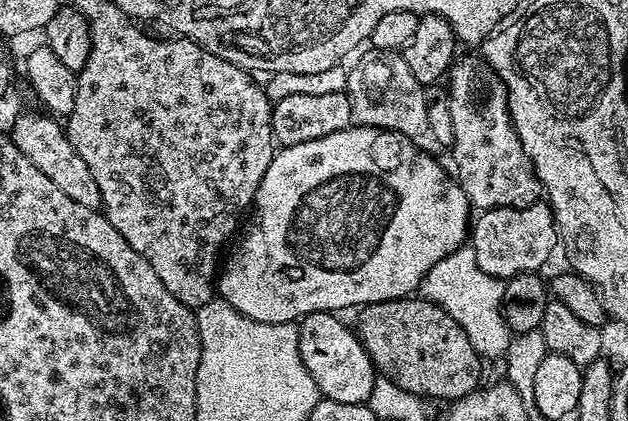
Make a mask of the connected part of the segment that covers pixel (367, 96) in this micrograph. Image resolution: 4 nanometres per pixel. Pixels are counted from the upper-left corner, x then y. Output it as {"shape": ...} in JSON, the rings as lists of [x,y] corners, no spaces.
{"shape":[[[367,50],[367,55],[350,67],[345,93],[350,99],[353,122],[364,127],[379,127],[401,135],[419,137],[430,127],[430,107],[426,104],[427,88],[408,69],[408,61],[398,51]]]}

